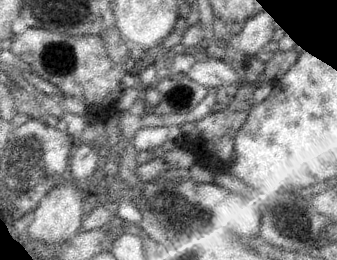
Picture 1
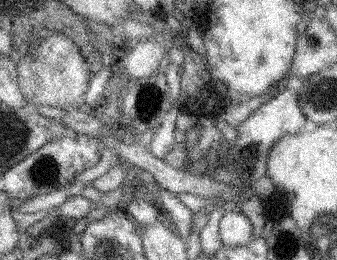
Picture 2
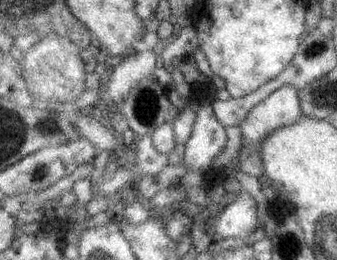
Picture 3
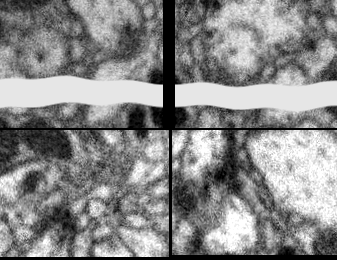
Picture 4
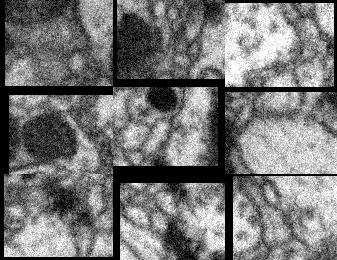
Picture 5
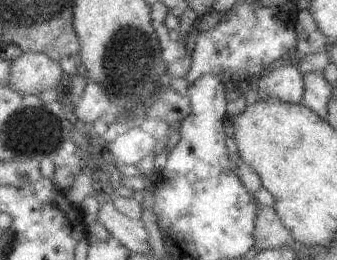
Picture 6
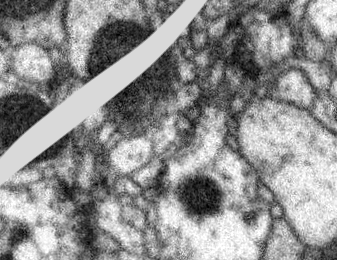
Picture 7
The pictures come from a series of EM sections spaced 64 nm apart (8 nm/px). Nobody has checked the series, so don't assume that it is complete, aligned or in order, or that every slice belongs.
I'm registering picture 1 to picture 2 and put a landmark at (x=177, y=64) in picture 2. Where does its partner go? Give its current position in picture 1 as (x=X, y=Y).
(x=221, y=99)

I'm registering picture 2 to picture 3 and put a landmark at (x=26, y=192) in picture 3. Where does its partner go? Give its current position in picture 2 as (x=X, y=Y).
(x=28, y=190)

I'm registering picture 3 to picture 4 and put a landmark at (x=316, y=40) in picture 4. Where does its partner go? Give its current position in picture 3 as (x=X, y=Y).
(x=312, y=52)

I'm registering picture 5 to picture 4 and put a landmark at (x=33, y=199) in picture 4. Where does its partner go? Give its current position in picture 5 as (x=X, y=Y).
(x=32, y=183)

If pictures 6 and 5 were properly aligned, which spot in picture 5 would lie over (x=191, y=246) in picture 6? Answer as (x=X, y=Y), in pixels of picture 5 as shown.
(x=198, y=255)

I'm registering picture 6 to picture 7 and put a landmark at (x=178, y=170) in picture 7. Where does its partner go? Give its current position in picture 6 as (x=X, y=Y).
(x=173, y=166)

